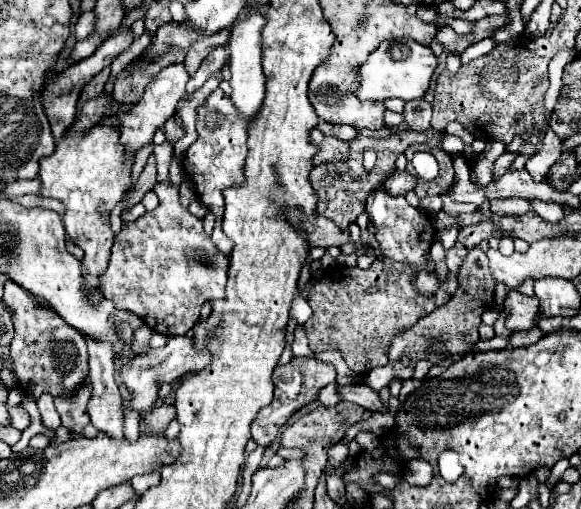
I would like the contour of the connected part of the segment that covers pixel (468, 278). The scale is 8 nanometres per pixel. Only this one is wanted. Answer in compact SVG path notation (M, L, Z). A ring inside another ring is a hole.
M472 247L466 253L462 267L458 269L458 289L454 297L446 305L422 317L414 327L394 337L390 347L390 363L402 363L402 359L410 359L412 363L428 361L432 365L438 365L448 357L456 357L456 355L464 355L466 351L472 351L474 345L480 341L478 327L482 323L482 313L492 309L494 305L494 287L496 281L488 271L486 253L480 247Z

